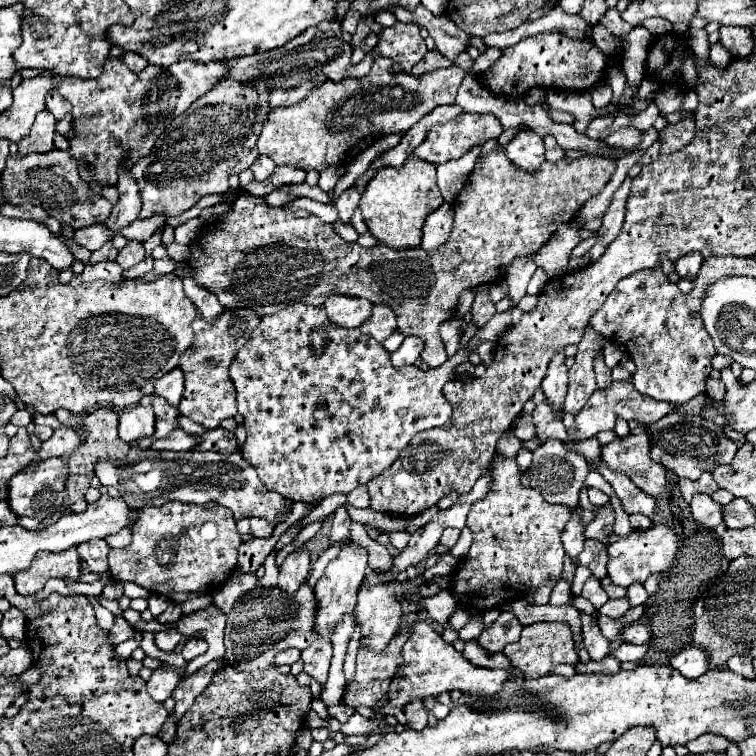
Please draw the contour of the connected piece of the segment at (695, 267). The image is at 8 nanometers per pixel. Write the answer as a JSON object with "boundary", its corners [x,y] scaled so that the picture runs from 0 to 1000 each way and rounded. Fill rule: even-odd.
{"boundary":[[[911,333],[906,336],[903,341],[893,344],[893,360],[903,368],[911,368],[911,370],[919,370],[930,345],[927,333]]]}

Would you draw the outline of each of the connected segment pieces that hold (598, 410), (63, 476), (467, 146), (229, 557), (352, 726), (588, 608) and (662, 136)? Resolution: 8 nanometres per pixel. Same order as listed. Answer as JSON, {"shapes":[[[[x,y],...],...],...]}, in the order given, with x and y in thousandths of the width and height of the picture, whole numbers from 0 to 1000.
{"shapes":[[[[811,505],[803,516],[787,516],[782,521],[776,534],[763,545],[761,561],[755,566],[750,566],[750,574],[761,582],[776,582],[776,579],[784,579],[787,574],[792,574],[795,569],[811,569],[813,550],[821,550],[827,556],[845,556],[851,563],[856,563],[856,561],[864,561],[872,553],[877,553],[882,545],[885,545],[882,532],[869,532],[869,529],[861,529],[861,526],[840,519],[835,505]]],[[[65,606],[54,614],[36,616],[12,635],[12,669],[22,683],[41,683],[52,690],[70,683],[83,672],[86,661],[86,635],[89,635],[89,611],[83,606]]],[[[607,151],[602,159],[594,159],[591,164],[578,164],[575,169],[570,169],[570,175],[565,175],[562,185],[557,193],[549,196],[546,204],[552,204],[554,209],[573,214],[573,217],[589,217],[594,212],[610,209],[615,201],[620,201],[626,193],[636,193],[644,185],[655,185],[660,183],[665,175],[663,161],[649,153],[649,151]]],[[[224,664],[213,672],[189,672],[176,698],[176,717],[168,725],[144,730],[144,757],[155,770],[179,770],[200,786],[221,788],[226,796],[245,796],[253,783],[284,783],[306,762],[313,749],[313,725],[319,706],[311,698],[311,685],[290,667],[239,667]]],[[[467,944],[454,960],[451,960],[451,971],[462,974],[462,971],[488,971],[493,966],[493,952],[485,952],[475,944]]],[[[769,787],[757,791],[754,794],[754,799],[761,804],[766,806],[766,808],[771,811],[779,813],[784,813],[784,812],[792,813],[792,807],[786,807],[784,800],[776,792],[771,791]]],[[[914,153],[893,161],[893,164],[882,164],[874,175],[872,175],[872,204],[888,204],[893,198],[901,198],[906,190],[911,190],[919,180],[919,161]]]]}

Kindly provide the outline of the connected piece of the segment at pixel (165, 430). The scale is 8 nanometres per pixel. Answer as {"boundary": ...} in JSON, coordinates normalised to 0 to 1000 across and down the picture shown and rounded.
{"boundary":[[[202,524],[202,540],[205,540],[205,553],[208,553],[208,569],[205,579],[218,579],[224,571],[234,566],[234,553],[237,542],[221,534],[213,524]]]}

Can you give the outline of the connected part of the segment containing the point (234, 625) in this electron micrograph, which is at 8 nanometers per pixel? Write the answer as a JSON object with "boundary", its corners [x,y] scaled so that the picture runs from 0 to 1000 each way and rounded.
{"boundary":[[[401,772],[390,786],[380,788],[380,783],[369,783],[369,778],[335,778],[329,783],[324,783],[306,804],[303,815],[300,815],[300,833],[298,833],[298,873],[311,881],[319,889],[337,889],[337,886],[348,886],[353,881],[361,878],[364,862],[372,862],[374,857],[406,857],[411,847],[419,844],[417,836],[417,810],[419,810],[419,799],[417,799],[417,783],[414,778],[409,778],[406,772]]]}

